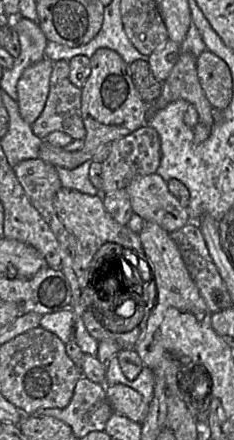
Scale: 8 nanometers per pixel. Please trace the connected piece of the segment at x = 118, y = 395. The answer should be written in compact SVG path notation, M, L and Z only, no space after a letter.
M124 384L106 386L107 399L117 414L132 421L143 423L148 414L148 403L141 394Z

